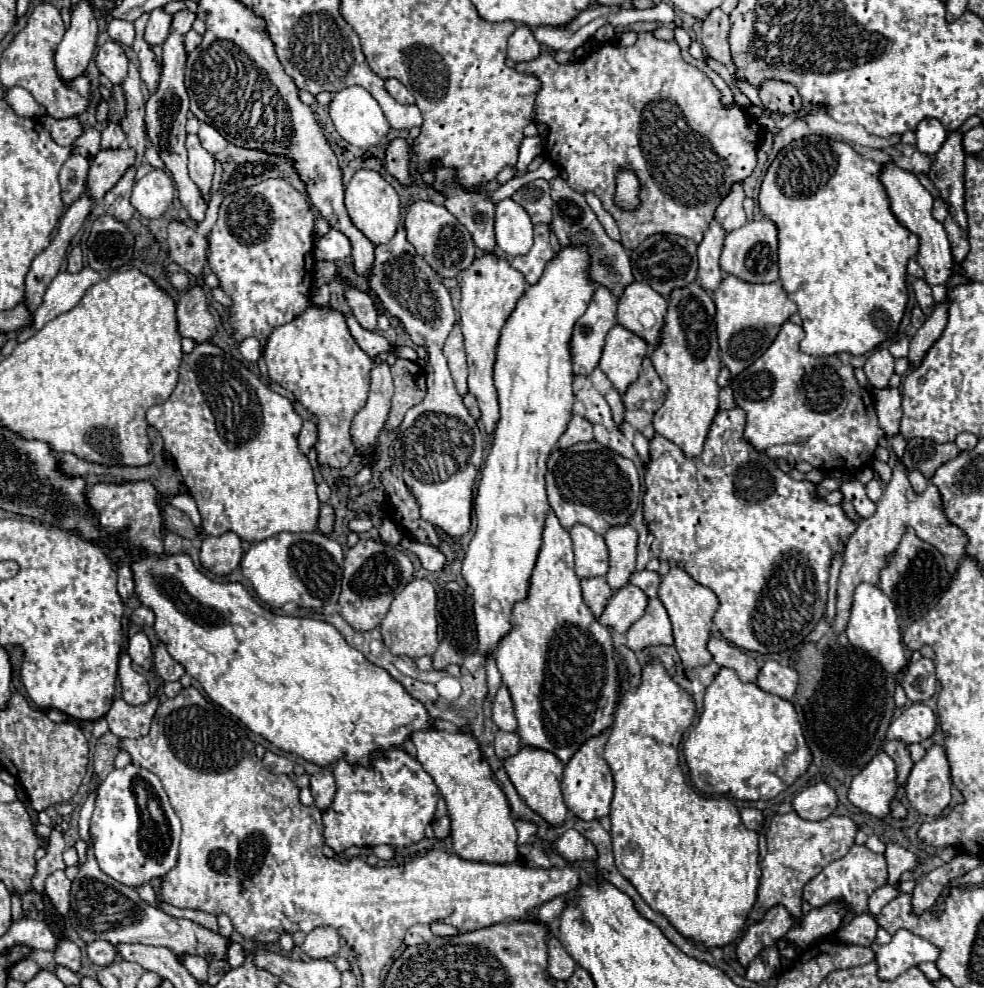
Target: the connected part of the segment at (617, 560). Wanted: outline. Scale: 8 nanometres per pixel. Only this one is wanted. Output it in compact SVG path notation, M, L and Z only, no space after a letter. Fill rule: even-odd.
M625 523L607 529L603 539L609 547L607 583L611 585L611 589L619 589L629 581L629 575L635 571L637 531L629 523Z

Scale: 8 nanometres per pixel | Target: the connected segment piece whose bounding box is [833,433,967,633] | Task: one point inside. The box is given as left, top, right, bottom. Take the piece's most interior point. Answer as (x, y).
(899, 507)

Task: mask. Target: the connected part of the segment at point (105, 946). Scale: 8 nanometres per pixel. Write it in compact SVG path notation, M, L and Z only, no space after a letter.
M97 941L97 943L89 943L87 945L87 955L89 959L99 965L99 967L105 967L105 965L111 965L117 957L117 947L111 945L111 943L105 943L105 941Z

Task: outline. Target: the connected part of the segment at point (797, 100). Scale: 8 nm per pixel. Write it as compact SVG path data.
M765 83L765 87L759 91L759 97L775 115L795 115L803 109L801 97L797 95L795 87L789 87L789 83Z

